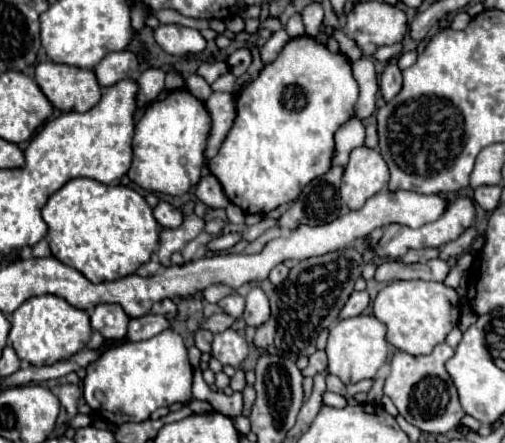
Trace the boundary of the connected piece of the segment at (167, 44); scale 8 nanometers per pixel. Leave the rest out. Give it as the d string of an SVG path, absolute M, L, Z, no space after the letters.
M168 24L160 26L154 30L154 38L160 44L160 48L168 54L198 54L204 52L206 40L198 30L178 26L178 24Z

